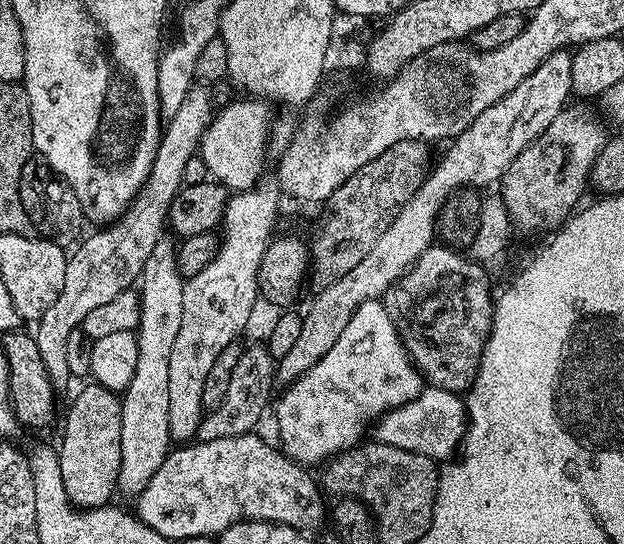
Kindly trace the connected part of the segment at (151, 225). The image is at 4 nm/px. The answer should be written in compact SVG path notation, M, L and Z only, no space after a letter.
M198 87L192 88L175 117L166 122L156 161L150 173L146 174L143 186L131 201L131 206L116 221L106 227L96 228L99 229L96 233L88 232L74 246L75 254L72 252L68 256L65 287L61 287L61 294L39 317L35 323L37 329L33 331L46 380L54 390L65 388L69 379L68 345L73 329L75 331L80 326L87 313L108 303L140 280L149 255L153 255L157 243L164 236L163 225L165 229L167 211L184 186L185 163L196 156L208 125L207 93Z

